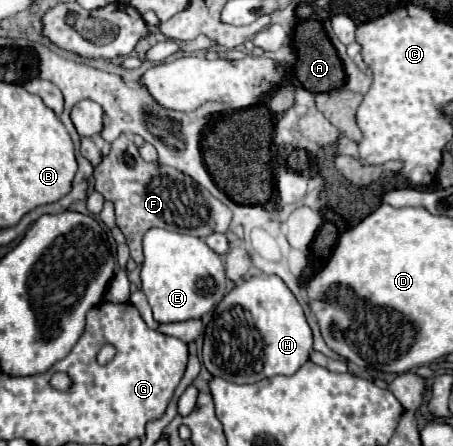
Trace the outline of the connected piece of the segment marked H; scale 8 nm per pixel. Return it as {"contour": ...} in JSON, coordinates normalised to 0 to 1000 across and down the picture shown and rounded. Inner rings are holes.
{"contour":[[[561,617],[517,639],[517,648],[481,679],[468,720],[455,729],[446,814],[468,845],[486,845],[508,859],[565,859],[587,845],[653,836],[680,809],[684,787],[689,738],[649,657],[614,617]]]}

